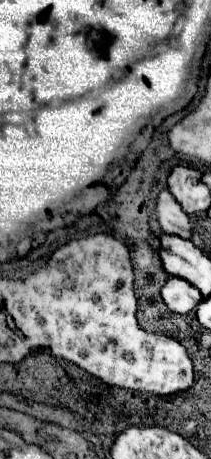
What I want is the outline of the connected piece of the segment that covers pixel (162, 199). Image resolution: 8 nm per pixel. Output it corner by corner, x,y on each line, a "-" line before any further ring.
161,189
157,195
155,217
157,217
157,221
165,233
177,235
183,239
191,237
189,217
187,217
187,213
183,213
181,205
175,201
175,197
167,189

